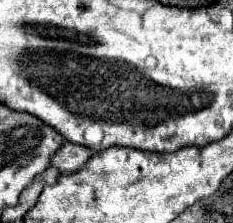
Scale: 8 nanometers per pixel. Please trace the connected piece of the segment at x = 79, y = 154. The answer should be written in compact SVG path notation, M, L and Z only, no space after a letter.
M65 141L53 155L51 159L51 167L57 167L61 173L67 173L67 171L75 171L77 167L83 165L83 161L87 157L91 157L93 151L87 149L87 147L79 147L79 145L73 145L69 141Z

